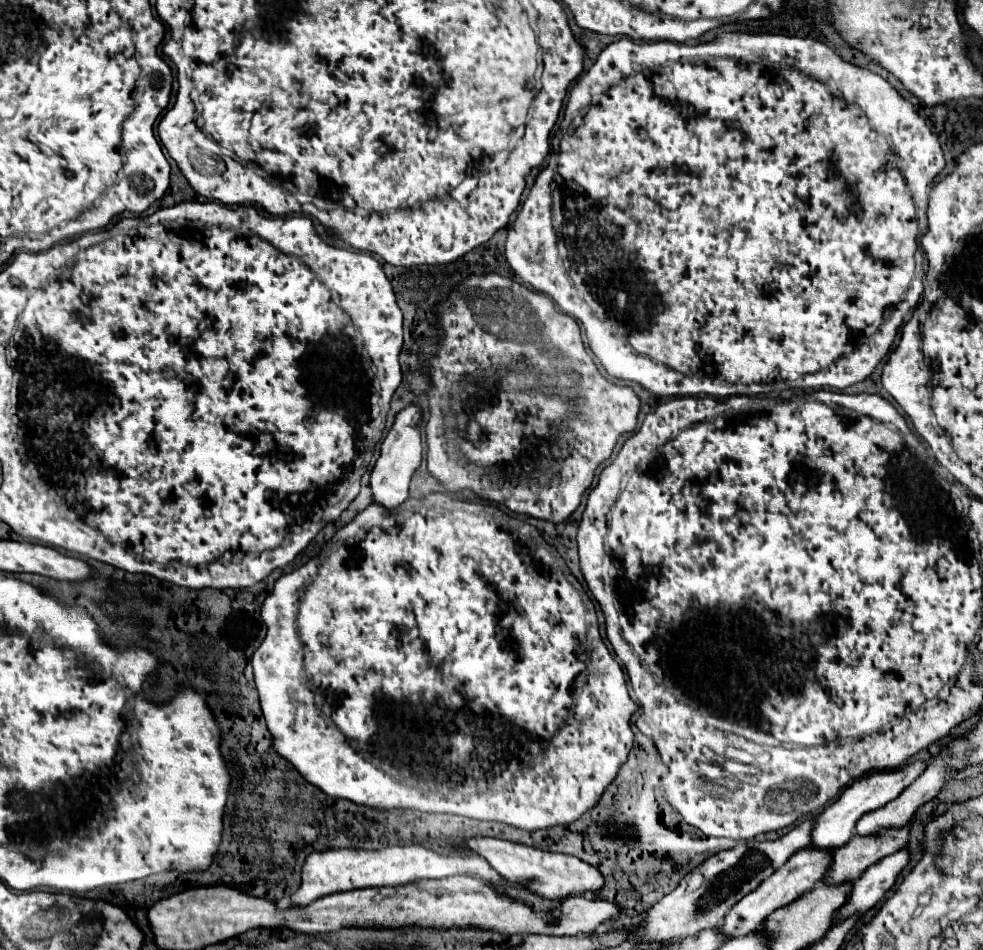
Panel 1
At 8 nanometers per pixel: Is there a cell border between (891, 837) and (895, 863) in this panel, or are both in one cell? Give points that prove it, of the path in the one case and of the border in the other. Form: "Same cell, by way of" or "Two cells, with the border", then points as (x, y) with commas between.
Two cells, with the border (851, 883), (860, 878), (869, 867), (872, 867), (872, 864), (876, 864), (882, 858), (898, 852), (898, 850), (905, 848), (907, 845)

